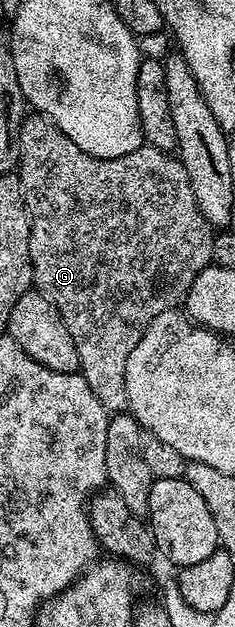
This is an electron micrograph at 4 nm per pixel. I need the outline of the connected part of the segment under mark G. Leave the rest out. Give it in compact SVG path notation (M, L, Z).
M31 112L23 116L22 126L18 132L16 176L22 183L26 214L30 216L30 262L34 268L33 288L43 293L56 307L56 311L60 311L60 319L66 330L70 332L70 338L76 347L79 370L88 383L88 387L92 387L92 395L100 399L100 403L111 415L127 412L126 368L128 367L128 355L132 355L132 347L140 343L152 319L164 311L175 308L185 298L196 275L200 275L200 271L211 264L210 256L215 230L210 222L204 219L196 203L196 195L192 195L192 183L188 179L188 171L182 166L177 156L171 155L165 149L157 149L145 143L136 151L116 159L93 157L80 151L80 147L76 147L76 143L72 143L72 139L68 139L68 135L64 135L64 131L60 131L47 117Z

